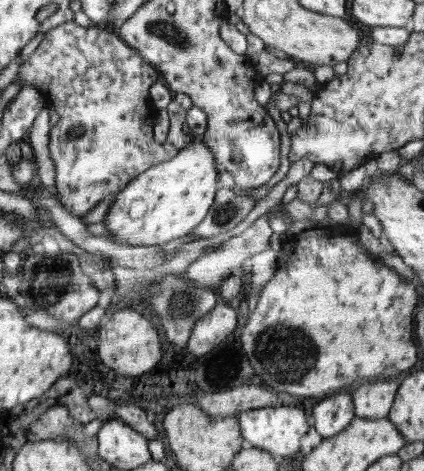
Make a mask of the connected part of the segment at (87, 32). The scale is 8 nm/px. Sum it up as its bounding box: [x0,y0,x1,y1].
[16,20,178,216]

